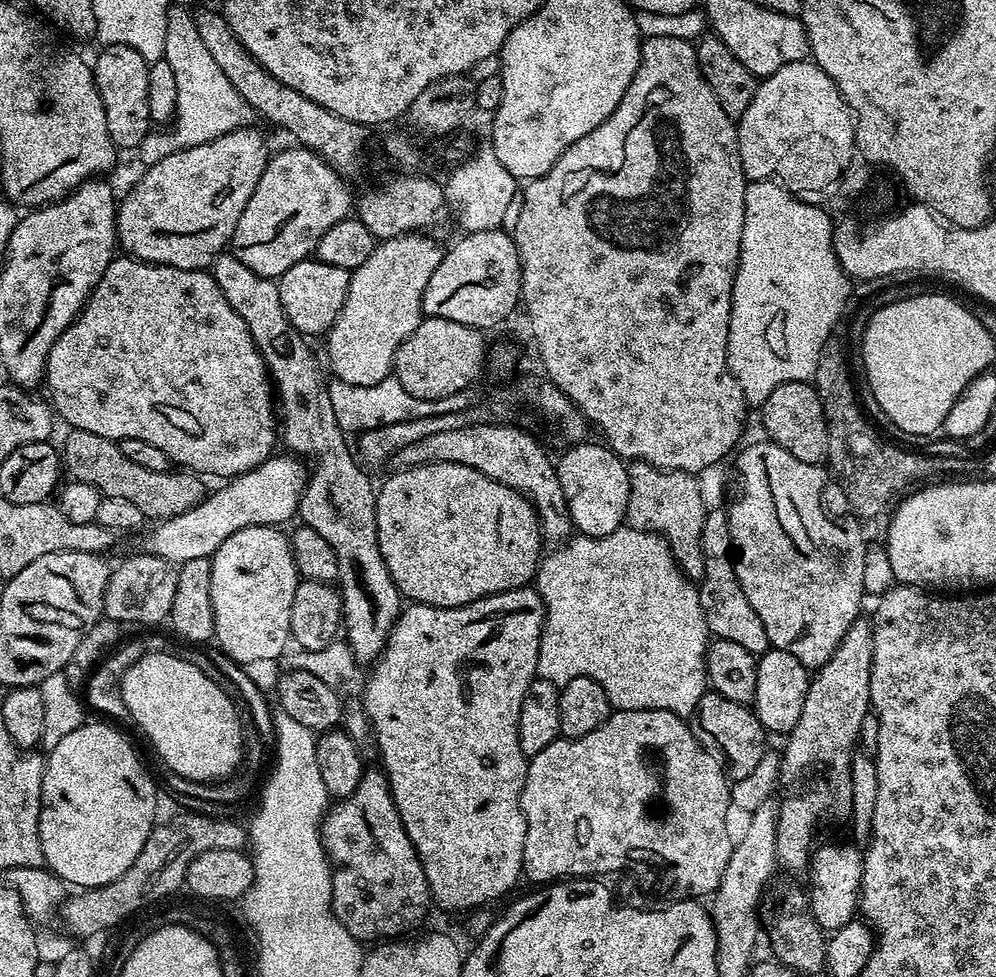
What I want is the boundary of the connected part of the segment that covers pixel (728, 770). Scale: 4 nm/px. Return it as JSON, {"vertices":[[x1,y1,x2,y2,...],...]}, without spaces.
{"vertices":[[705,690,702,698,698,698,698,706,691,719,694,721,698,742,719,762,729,781,746,778,746,774,750,774,754,766,758,766,758,761,766,751,766,733,749,705,731,701,716,691]]}

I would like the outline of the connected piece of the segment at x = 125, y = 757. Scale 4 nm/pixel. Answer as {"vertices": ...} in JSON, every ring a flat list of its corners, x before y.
{"vertices":[[85,722,78,730,66,734,66,738,62,738,62,742,58,742,58,746,54,746,47,753,44,765,44,781,40,799,40,841,42,842,44,863,55,876,64,881,65,885,77,884,75,887,80,890,101,888,122,878,126,874,126,870,130,870,130,866,134,866,134,858,138,858,138,854,142,854,142,846,146,846,146,838,151,834,158,820,156,817,156,784,152,781,151,774,144,769,144,764,140,761,139,754,132,749,131,742,118,729,111,728,111,726,116,726,108,722,100,723,104,724]]}

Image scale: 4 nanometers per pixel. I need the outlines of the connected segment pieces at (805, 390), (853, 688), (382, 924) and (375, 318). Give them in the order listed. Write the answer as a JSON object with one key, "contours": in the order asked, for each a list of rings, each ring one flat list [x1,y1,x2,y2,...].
{"contours":[[[809,381,786,382,778,386,778,390,766,398,762,412,767,439,773,444,782,446,782,450,790,450,790,454,794,454,794,458,802,458,802,462,824,464,827,461,828,423,820,395]],[[858,618,846,630,846,638,834,650,830,662,811,673,802,714,782,747,776,814,776,862,781,869,807,869,814,855,812,835,829,816,832,820,852,816,850,762,858,748,862,718,871,709,870,666,874,654,872,625]],[[365,771,358,786,349,796,337,799,325,811,320,825,320,843,332,867,332,912,350,930,350,934,361,942,380,942,385,938,400,938,415,924,424,920,430,908,428,879,422,862,416,853,416,847,410,842,402,826,402,818,396,809,392,789,388,787,388,778,383,771]],[[423,233,377,243,374,253,348,277,346,302,326,333,331,375,354,386,374,386,394,372,398,346,414,334,424,315,424,295,444,250]]]}

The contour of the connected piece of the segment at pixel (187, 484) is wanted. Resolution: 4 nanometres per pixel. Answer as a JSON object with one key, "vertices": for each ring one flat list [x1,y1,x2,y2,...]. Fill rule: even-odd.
{"vertices":[[77,428,71,429,67,434,69,436,64,440,64,448,62,444,62,464,67,475,69,472,72,480,94,486,101,496,127,498,128,501,139,504,149,521,174,518,200,503,206,495,205,481,191,470,146,470,138,466,138,462,130,462,130,458,122,454,120,445,115,440,107,440,98,434,90,434,90,430]]}

